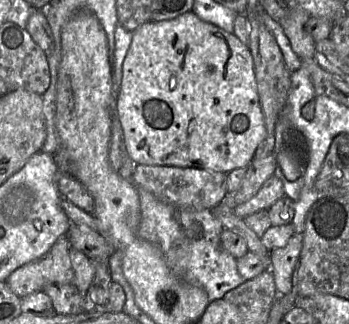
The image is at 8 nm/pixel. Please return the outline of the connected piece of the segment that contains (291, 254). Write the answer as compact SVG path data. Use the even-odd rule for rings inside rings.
M294 234L285 246L269 251L270 271L274 277L278 295L291 292L293 274L297 268L302 247L302 234Z

